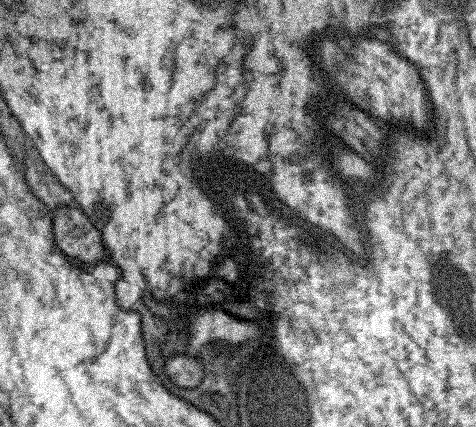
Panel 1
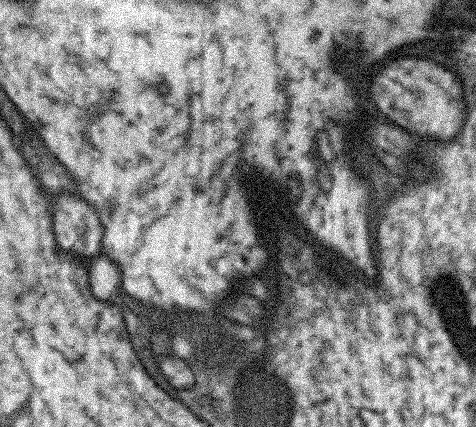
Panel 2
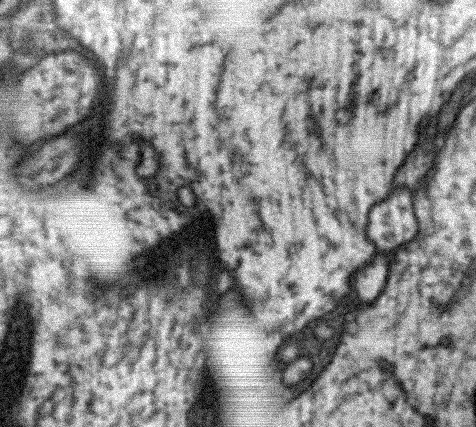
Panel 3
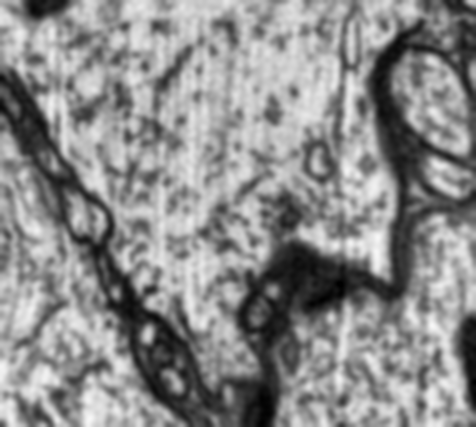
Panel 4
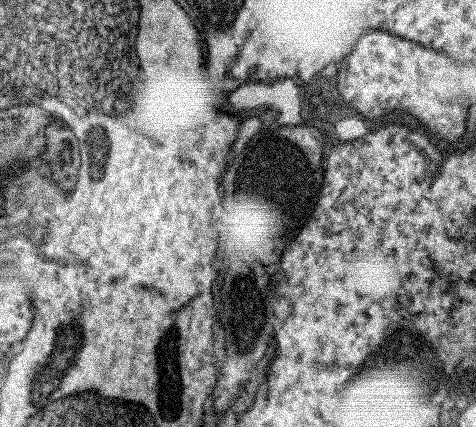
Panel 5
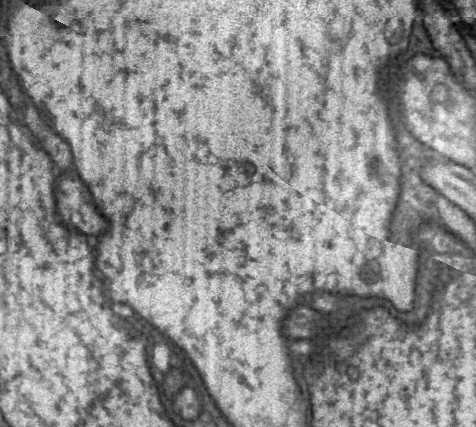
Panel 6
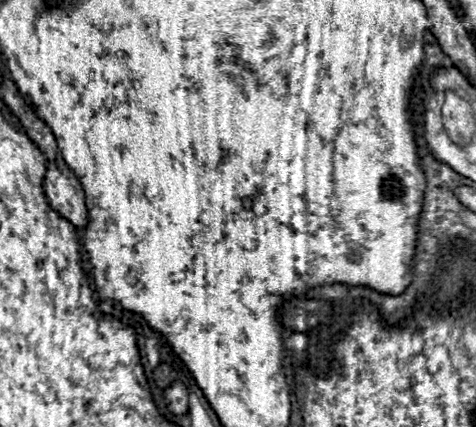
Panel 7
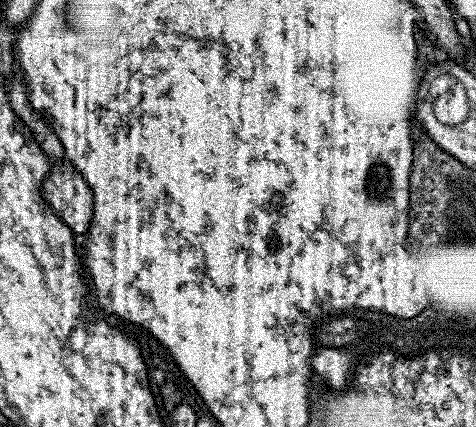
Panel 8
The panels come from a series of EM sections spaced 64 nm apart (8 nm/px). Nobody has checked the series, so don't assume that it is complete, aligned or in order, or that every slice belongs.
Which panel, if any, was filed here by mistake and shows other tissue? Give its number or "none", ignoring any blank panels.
5

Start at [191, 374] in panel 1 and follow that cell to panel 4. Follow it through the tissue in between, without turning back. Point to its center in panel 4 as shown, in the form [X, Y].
[171, 379]

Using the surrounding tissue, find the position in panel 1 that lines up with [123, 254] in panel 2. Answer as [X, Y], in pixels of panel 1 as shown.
[122, 256]

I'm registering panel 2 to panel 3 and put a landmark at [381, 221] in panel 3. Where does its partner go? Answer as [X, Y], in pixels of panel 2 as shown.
[87, 218]

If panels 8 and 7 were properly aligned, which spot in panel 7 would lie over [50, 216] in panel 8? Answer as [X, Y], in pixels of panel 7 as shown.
[45, 209]

